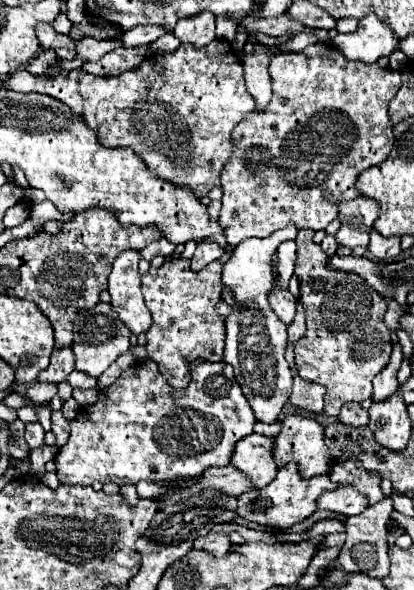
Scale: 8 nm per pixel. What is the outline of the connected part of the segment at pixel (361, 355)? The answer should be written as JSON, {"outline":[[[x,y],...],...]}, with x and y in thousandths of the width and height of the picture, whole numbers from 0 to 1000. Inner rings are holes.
{"outline":[[[725,390],[715,400],[720,427],[715,427],[710,464],[725,475],[725,512],[734,515],[734,525],[739,525],[739,566],[715,580],[710,614],[729,641],[778,651],[787,658],[783,702],[816,705],[826,685],[874,681],[884,675],[899,675],[899,641],[942,610],[947,580],[942,580],[942,559],[928,549],[932,508],[879,475],[870,475],[870,468],[792,454],[792,434],[778,427],[768,414],[754,410],[754,400],[758,400],[754,390]]]}

